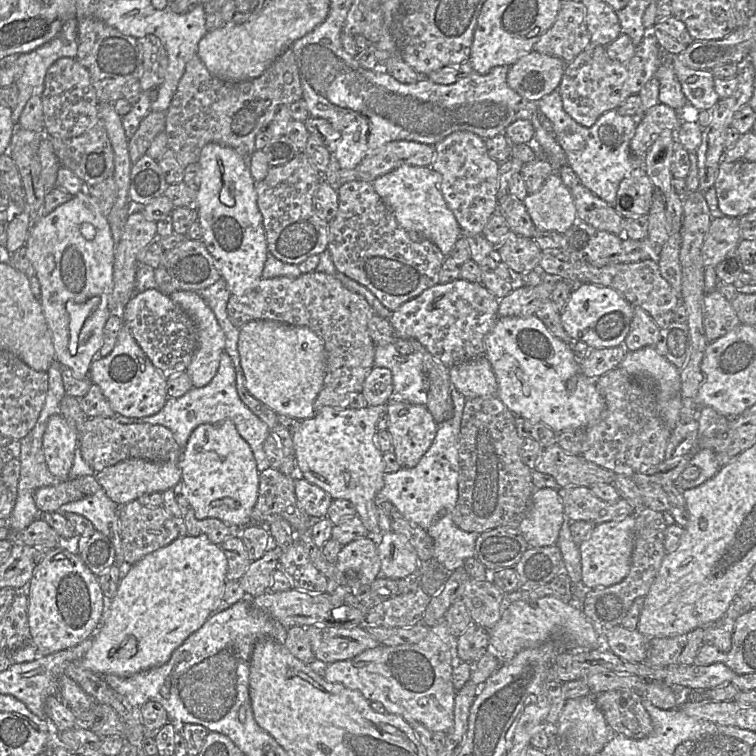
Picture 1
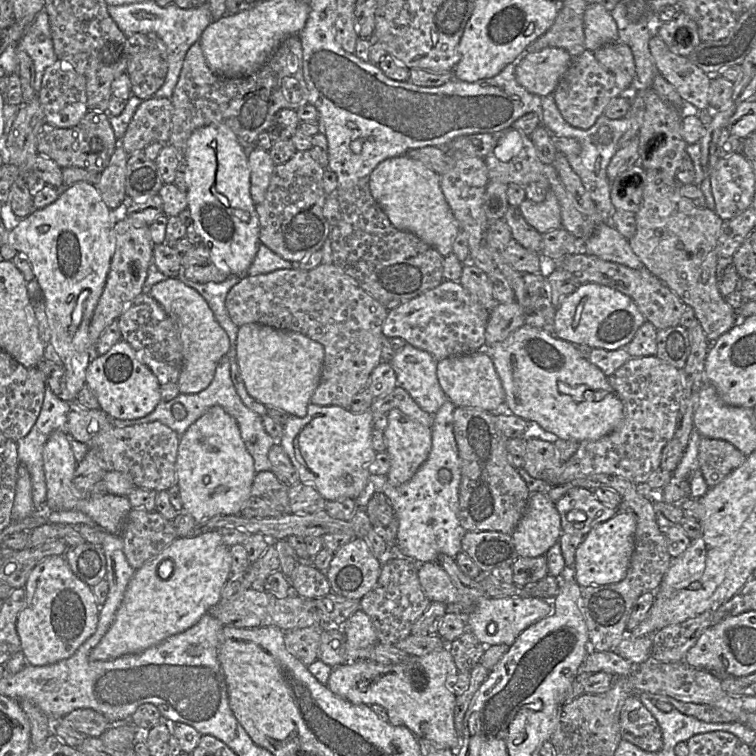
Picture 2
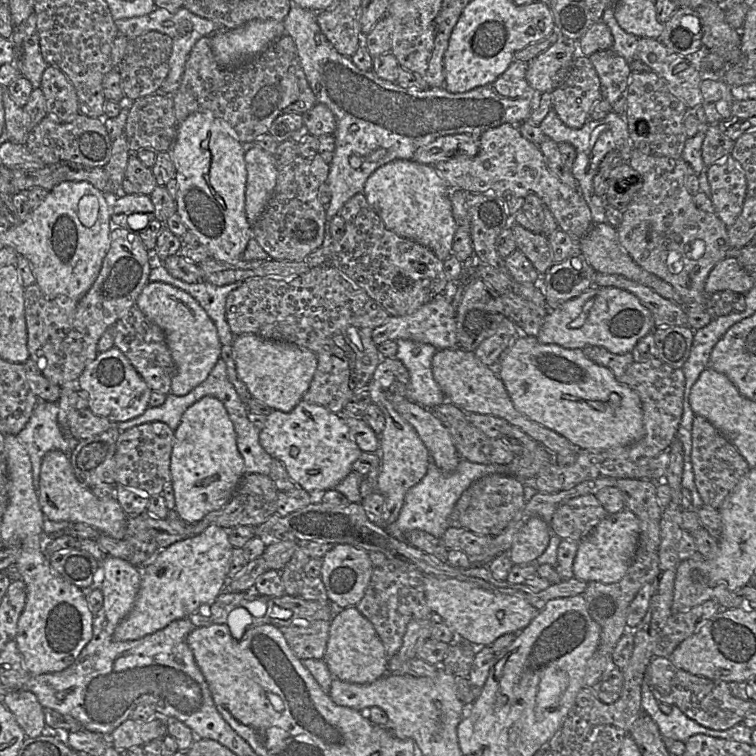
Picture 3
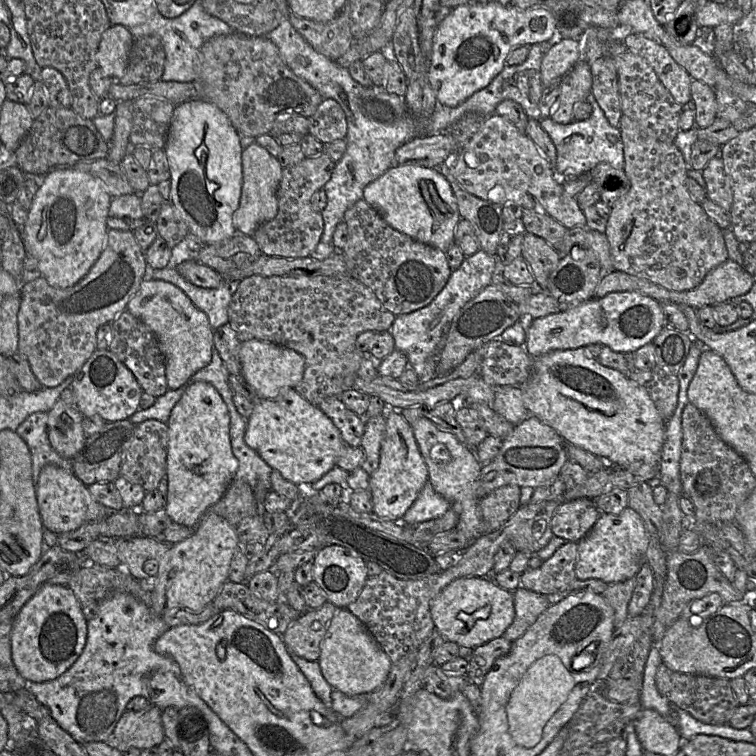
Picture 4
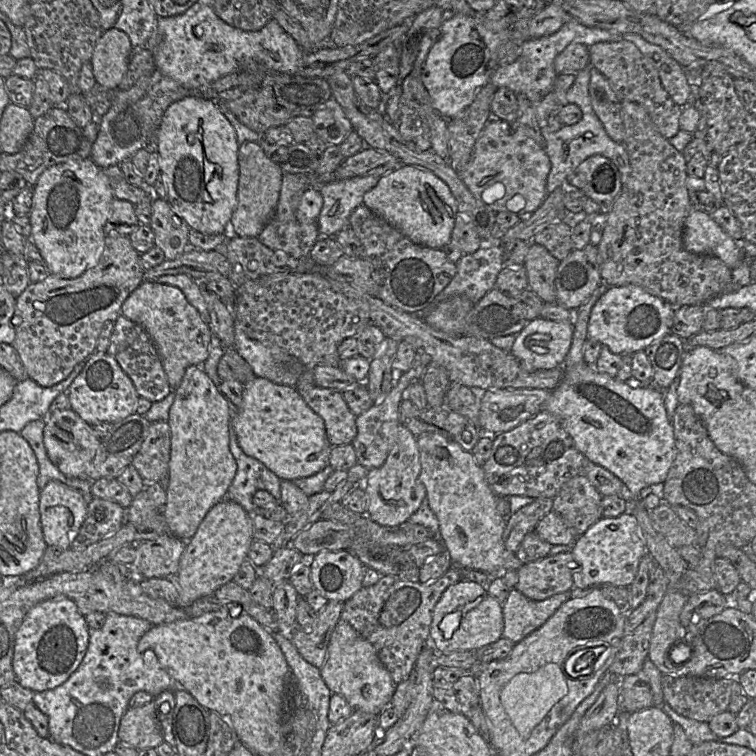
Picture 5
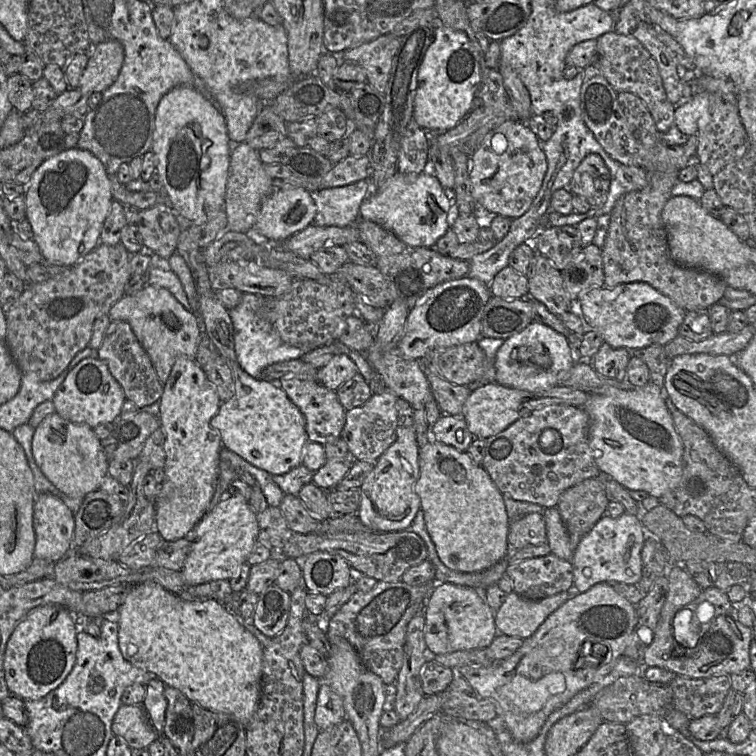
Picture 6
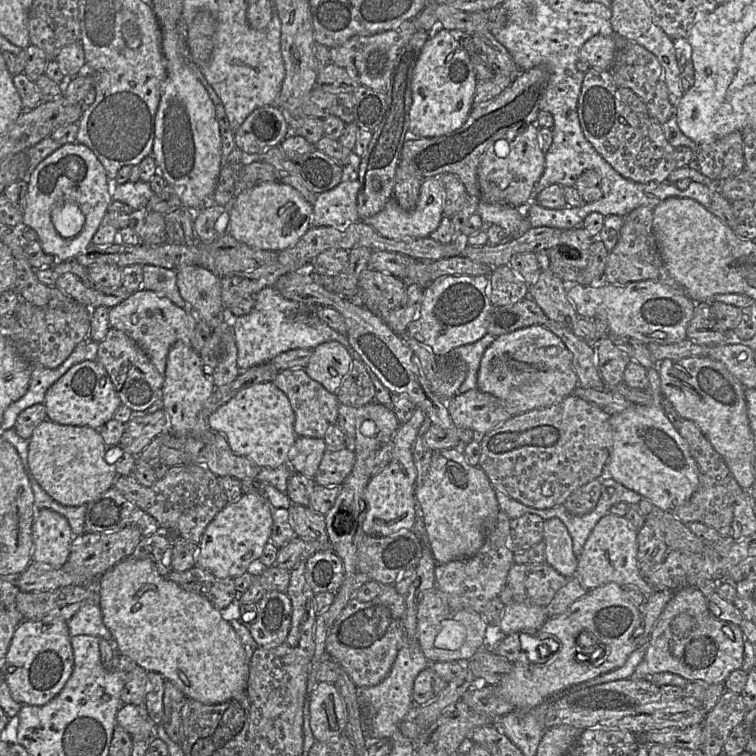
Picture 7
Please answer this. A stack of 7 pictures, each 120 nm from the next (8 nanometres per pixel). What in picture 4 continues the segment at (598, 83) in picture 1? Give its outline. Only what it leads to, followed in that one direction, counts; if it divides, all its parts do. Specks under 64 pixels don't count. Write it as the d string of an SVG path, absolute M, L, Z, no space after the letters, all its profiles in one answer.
M579 60L561 78L560 94L550 118L558 124L569 124L573 119L573 106L575 103L586 101L592 89L592 73L590 65Z

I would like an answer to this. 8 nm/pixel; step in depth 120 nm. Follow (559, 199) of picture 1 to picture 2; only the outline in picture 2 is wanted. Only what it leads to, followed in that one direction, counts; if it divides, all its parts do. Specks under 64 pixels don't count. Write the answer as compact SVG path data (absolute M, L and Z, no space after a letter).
M549 190L540 203L525 199L519 206L525 221L540 234L562 228L560 206L555 194Z

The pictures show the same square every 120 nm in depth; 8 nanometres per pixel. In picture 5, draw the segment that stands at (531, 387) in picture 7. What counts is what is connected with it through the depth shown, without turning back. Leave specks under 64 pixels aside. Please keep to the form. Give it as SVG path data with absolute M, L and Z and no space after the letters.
M538 317L517 334L510 352L529 372L563 366L573 332L570 320L556 322Z

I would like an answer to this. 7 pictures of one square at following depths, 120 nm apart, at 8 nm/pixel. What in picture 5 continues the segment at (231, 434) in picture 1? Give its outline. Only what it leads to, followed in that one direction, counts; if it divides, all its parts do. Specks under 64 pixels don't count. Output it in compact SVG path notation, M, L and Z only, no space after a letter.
M201 366L186 369L169 410L169 484L162 508L168 532L188 541L209 510L225 499L236 475L237 463L229 448L230 413L227 398Z

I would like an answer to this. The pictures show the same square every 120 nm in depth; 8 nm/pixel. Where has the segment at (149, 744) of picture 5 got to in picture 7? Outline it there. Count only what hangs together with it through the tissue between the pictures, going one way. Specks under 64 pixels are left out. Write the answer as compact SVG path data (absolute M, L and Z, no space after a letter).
M122 704L117 712L116 723L135 739L152 737L153 740L156 737L156 724L143 705Z

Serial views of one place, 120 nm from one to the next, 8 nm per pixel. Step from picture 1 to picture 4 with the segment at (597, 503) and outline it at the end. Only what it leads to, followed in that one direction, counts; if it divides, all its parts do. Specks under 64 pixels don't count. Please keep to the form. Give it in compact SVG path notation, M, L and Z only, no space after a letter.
M578 498L564 501L551 519L553 535L577 543L590 532L601 514L594 500Z

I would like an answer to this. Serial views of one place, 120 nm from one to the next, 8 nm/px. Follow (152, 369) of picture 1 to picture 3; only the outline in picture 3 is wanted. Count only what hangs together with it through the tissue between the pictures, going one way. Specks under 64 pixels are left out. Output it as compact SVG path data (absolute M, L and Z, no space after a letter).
M117 348L98 353L77 380L80 390L89 395L88 409L95 415L120 423L142 415L149 407L152 390L138 374L126 356Z

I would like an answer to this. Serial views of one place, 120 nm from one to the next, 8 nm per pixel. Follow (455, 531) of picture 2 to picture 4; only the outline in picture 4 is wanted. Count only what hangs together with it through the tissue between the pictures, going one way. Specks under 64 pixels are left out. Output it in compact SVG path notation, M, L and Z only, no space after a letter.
M429 480L402 518L402 524L415 524L443 516L451 503L438 494Z

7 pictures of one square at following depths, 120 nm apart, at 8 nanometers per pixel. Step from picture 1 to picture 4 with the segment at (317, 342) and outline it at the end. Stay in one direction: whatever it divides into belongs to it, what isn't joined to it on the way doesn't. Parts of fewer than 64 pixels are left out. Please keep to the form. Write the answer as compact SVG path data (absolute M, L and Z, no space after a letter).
M253 339L241 343L239 358L241 374L259 399L274 399L282 388L295 388L303 379L305 359L290 348Z

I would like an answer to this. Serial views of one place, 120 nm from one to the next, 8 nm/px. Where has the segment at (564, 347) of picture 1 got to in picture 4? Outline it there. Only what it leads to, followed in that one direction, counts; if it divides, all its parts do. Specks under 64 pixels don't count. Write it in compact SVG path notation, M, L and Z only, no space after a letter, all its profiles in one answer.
M585 347L567 350L553 350L533 359L533 368L530 377L519 388L522 391L522 399L525 407L531 415L536 416L543 423L552 427L567 443L573 444L587 452L592 453L609 464L626 468L636 462L643 462L648 465L660 465L661 451L665 441L666 422L662 419L651 400L647 390L629 379L619 371L601 365L597 359L590 357Z

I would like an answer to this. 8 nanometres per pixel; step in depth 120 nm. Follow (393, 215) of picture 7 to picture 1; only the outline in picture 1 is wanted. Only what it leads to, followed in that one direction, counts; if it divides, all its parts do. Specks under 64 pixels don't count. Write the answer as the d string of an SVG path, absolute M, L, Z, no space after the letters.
M403 165L377 178L372 185L403 229L430 240L449 256L462 231L443 198L437 172L430 166Z

